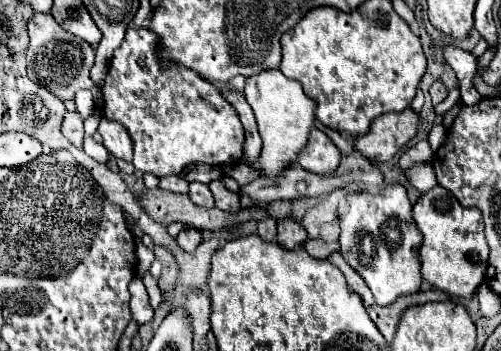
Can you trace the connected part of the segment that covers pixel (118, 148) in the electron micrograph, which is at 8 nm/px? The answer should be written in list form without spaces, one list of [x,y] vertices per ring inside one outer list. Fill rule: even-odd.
[[[102,117],[98,133],[102,135],[104,147],[108,149],[110,155],[114,155],[116,159],[124,159],[128,163],[132,161],[132,141],[130,141],[128,131],[122,125],[118,125],[114,121],[106,121]]]

